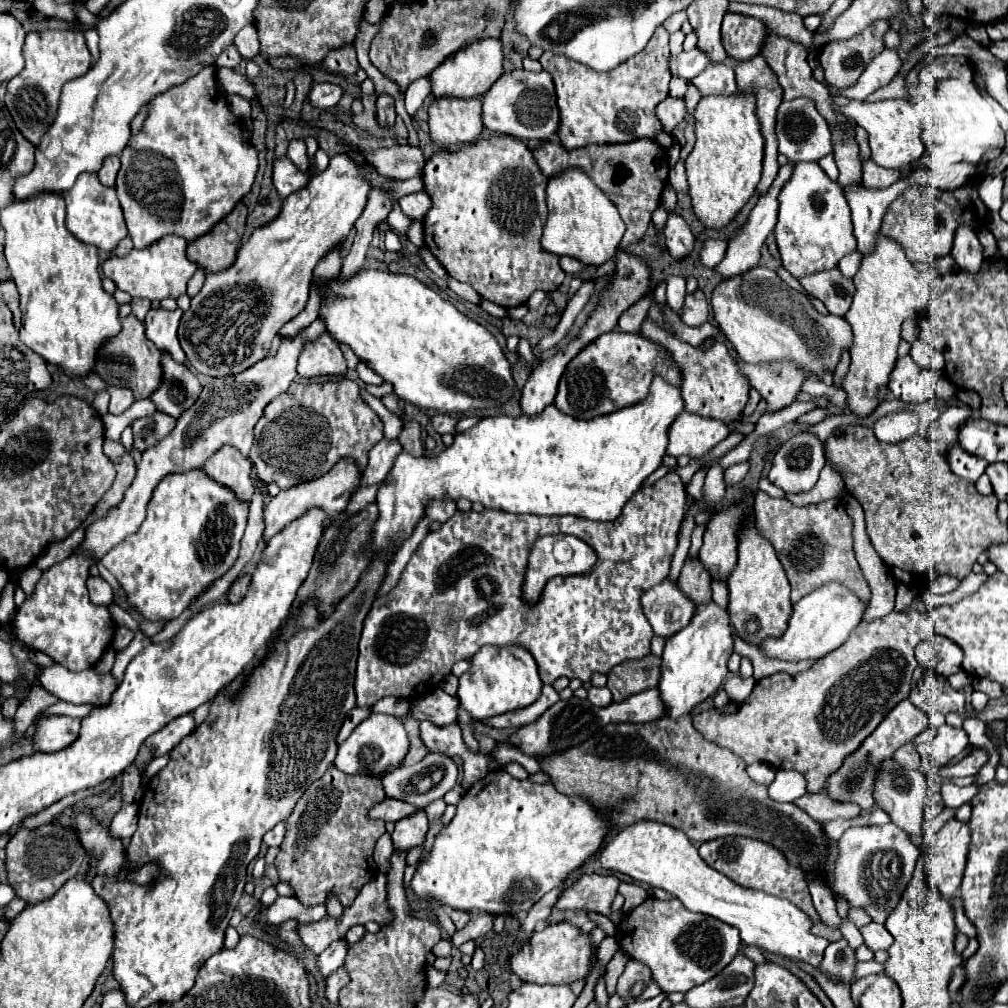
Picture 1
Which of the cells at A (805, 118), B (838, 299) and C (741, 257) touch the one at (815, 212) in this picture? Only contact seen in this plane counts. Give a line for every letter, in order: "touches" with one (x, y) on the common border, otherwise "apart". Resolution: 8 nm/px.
A: touches (807, 161)
B: touches (817, 271)
C: touches (777, 200)

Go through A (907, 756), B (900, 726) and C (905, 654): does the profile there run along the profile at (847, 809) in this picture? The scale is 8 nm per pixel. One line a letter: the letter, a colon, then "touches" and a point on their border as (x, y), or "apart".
A: apart
B: touches (843, 801)
C: touches (815, 792)

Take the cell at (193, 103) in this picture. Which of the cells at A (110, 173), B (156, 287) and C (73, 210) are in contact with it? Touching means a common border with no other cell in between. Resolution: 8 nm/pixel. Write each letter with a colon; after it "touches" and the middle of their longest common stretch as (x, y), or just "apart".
A: touches (118, 171)
B: touches (160, 239)
C: touches (122, 210)

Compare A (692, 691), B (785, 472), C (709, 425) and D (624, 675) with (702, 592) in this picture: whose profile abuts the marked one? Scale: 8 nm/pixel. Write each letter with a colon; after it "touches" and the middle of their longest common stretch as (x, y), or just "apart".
A: touches (703, 603)
B: apart
C: apart
D: apart

